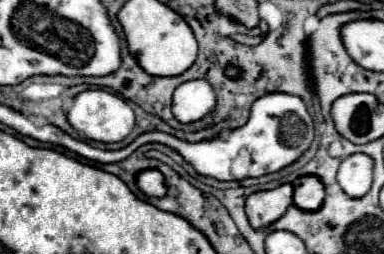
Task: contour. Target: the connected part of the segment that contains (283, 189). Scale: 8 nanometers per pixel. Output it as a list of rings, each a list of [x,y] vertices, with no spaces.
[[[281,184],[273,190],[251,194],[247,198],[245,212],[247,212],[251,226],[261,228],[261,226],[269,226],[277,218],[281,218],[291,204],[293,204],[293,186]]]

